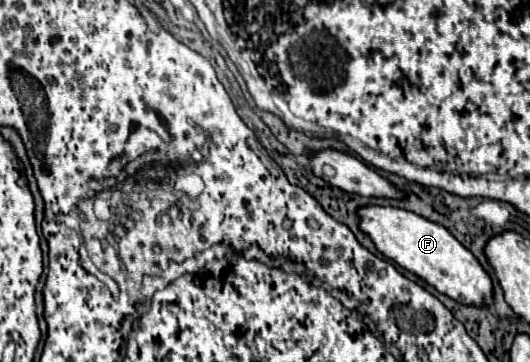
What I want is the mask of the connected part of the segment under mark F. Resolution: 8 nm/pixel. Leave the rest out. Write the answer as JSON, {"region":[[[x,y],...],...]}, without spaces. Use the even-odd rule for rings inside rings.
{"region":[[[362,205],[356,209],[358,227],[372,239],[376,249],[386,257],[418,275],[440,293],[466,305],[484,305],[486,297],[492,297],[492,281],[476,257],[442,225],[428,221],[412,211],[382,205]]]}

